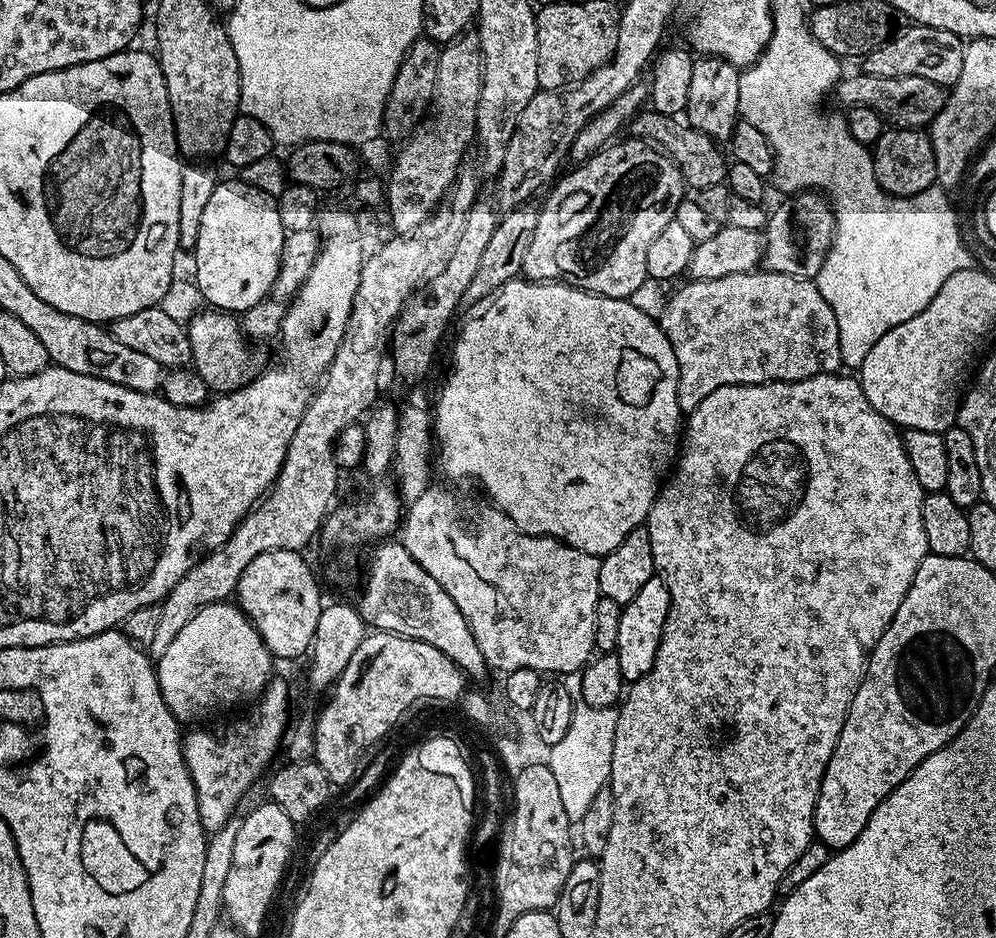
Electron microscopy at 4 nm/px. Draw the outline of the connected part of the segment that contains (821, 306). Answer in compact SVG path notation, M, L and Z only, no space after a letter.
M757 270L742 274L726 274L726 278L710 278L709 280L689 279L676 293L667 297L665 312L658 319L660 329L666 334L670 346L674 350L674 358L678 362L678 406L681 413L687 414L695 410L698 402L706 398L706 394L714 394L722 386L735 384L765 384L775 380L805 380L823 372L840 372L840 351L838 350L838 318L834 318L834 310L826 306L826 298L818 290L818 286L810 280L800 280L790 274L774 274Z

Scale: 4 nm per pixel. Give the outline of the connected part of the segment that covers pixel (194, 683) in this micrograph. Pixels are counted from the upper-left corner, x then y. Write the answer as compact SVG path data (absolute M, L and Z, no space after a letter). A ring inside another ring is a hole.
M221 602L199 609L167 647L166 654L155 661L154 667L162 698L172 717L178 722L200 722L203 721L200 720L203 716L208 716L219 708L232 708L243 700L255 701L268 685L268 681L273 679L272 663L274 657L271 650L267 648L266 642L259 636L258 630L248 620L243 609L232 602Z

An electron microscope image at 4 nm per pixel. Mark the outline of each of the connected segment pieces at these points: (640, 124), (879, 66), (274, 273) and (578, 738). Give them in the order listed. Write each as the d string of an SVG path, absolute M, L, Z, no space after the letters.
M646 108L633 117L631 128L633 130L631 133L635 137L658 145L665 155L671 156L689 189L699 190L706 186L718 186L727 181L729 161L726 159L725 149L723 152L720 149L723 147L717 141L711 140L683 119L658 114L651 108Z
M913 23L905 32L897 31L889 36L886 43L875 48L869 56L863 57L862 68L865 76L881 76L882 78L930 78L930 82L938 82L951 86L958 82L958 74L962 74L962 58L965 41L950 30L938 30L934 26Z
M233 178L229 184L217 183L202 214L198 242L194 249L194 279L202 290L205 305L222 312L245 314L264 299L278 278L286 233L273 197Z
M583 702L577 703L572 710L570 728L562 742L547 749L546 763L558 782L558 795L566 810L569 822L579 822L586 814L594 794L609 783L612 775L612 755L614 754L614 730L618 726L617 709L599 708Z

